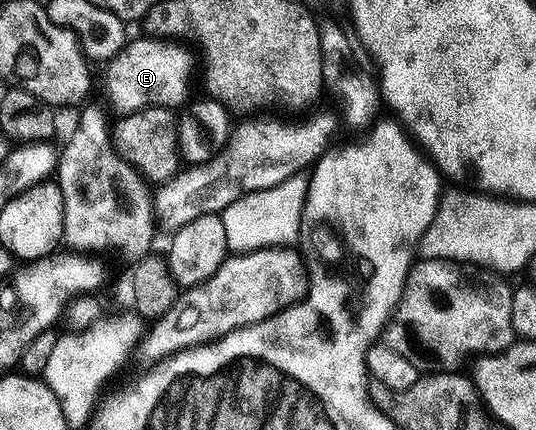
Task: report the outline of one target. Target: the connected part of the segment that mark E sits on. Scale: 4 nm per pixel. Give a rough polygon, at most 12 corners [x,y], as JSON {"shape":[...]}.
{"shape":[[148,35],[103,65],[108,108],[172,110],[190,96],[193,59]]}

